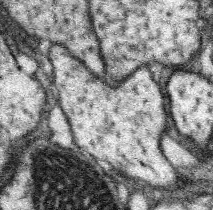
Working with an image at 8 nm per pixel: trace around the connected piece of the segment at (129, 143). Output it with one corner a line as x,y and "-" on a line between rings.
60,44
50,48
57,104
68,118
74,142
94,158
106,160
126,178
147,182
154,188
177,188
173,164
165,158
160,141
168,124
164,94
143,64
128,80
110,86
86,70
86,66
68,54

